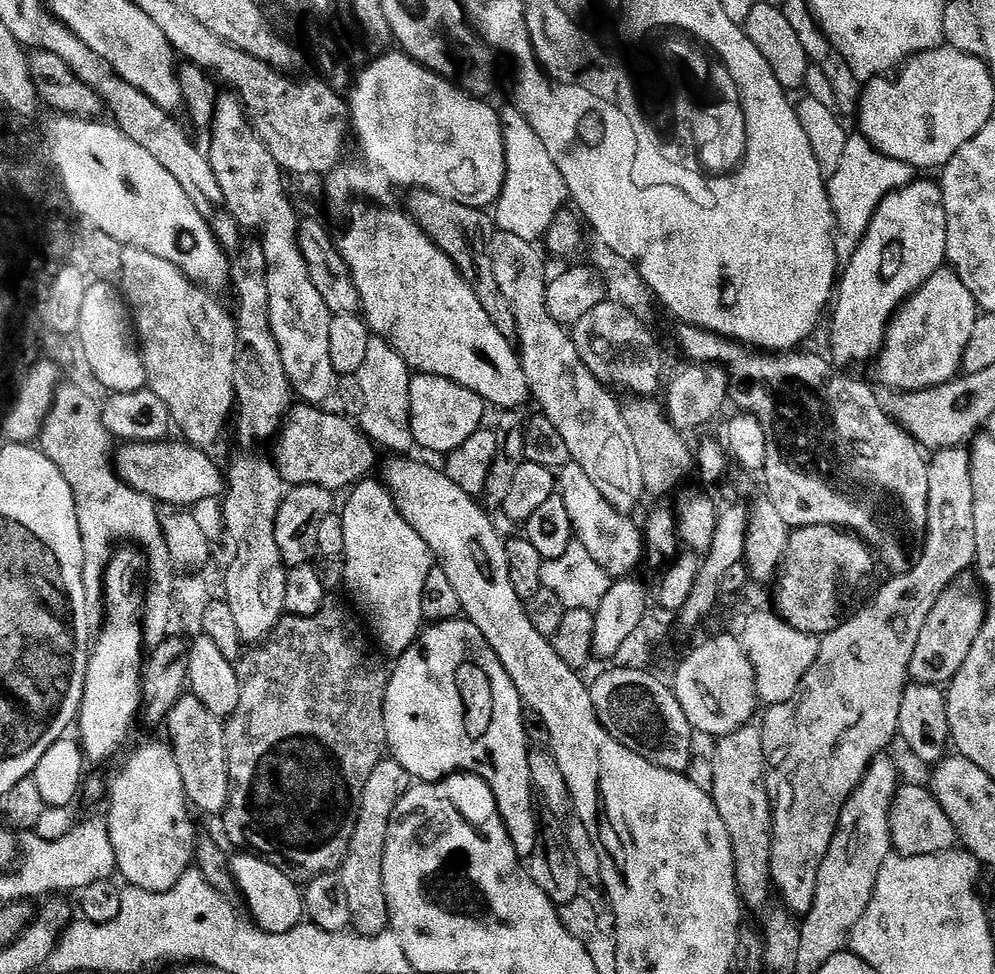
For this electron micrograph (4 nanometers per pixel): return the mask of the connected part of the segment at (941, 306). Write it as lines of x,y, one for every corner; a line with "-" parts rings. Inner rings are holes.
945,266
939,268
925,284
920,287
909,300
904,301
893,316
892,321
888,324
888,332
884,335
884,344
880,348
879,355
874,361
876,367
876,376
888,388
893,388
893,393
903,394
905,392
921,392
927,388
937,388
940,384
948,384
955,380
958,373
961,371
964,362
964,351
966,350
966,342
970,342
970,333
974,330
974,322
978,315
978,309
974,298
970,294
970,290
966,290
966,286
962,286
962,278
958,278
958,274
953,272
951,267

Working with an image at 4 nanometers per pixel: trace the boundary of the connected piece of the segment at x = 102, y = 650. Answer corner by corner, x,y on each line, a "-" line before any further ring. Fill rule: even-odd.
124,546
113,551
108,568
104,571
106,619
100,637
97,640
95,637
90,648
84,697
78,717
78,743
91,763
93,760
100,764
110,759
127,742
132,723
137,723
141,715
141,677
146,663
146,647
141,624
142,600
139,595
132,595
136,592
136,579
145,568
145,557
135,547

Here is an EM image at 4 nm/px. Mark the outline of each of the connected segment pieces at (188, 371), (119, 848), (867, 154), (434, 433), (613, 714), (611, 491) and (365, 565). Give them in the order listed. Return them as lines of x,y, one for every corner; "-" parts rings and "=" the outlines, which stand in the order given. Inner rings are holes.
125,247
118,261
118,276
120,272
120,284
118,283
119,291
122,293
129,309
130,315
134,321
134,331
138,337
140,353
144,359
146,366
146,378
148,379
147,387
154,394
158,394
158,398
162,398
162,402
166,406
168,415
172,417
172,423
178,429
179,435
183,437
189,444
193,444
195,448
205,450
211,449
211,444
220,436
220,430
224,426
224,422
229,421
230,413
234,408
234,354
236,353
236,321
233,313
224,309
224,304
219,300
219,295
213,294
207,288
201,288
195,284
190,278
186,278
186,274
180,268
176,268
170,262
166,262
162,258
158,258
154,254
150,254
146,250
138,250
137,248
=
167,743
142,745
121,766
112,784
110,780
107,802
106,819
119,875
124,875
133,888
151,892
173,888
182,874
193,867
198,839
182,782
182,770
178,770
171,747
=
849,135
846,150
839,159
838,170
827,180
828,197
832,213
836,219
836,258
846,262
858,250
866,230
870,226
876,207
890,193
895,192
914,179
914,169
906,162
898,162
886,154
882,154
864,136
=
413,375
410,382
410,422
414,438
426,450
453,452
470,434
481,431
486,405
484,399
458,382
437,376
=
615,666
605,670
590,689
598,722
602,722
610,738
622,742
626,750
634,750
634,754
646,758
646,762
654,762
654,766
662,766
671,772
687,773
694,759
694,729
686,714
682,714
675,691
649,672
=
499,230
493,231
488,241
488,253
490,254
490,266
494,266
494,278
496,279
496,281
498,281
498,290
502,290
502,295
504,295
504,297
506,298
506,302
510,302
510,310
514,310
514,318
516,319
516,340
518,341
520,365
522,366
522,370
526,370
526,382
528,383
528,390
529,390
531,399
534,401
534,404
536,400
537,406
540,407
537,409
539,409
539,411
544,415
544,417
546,417
546,419
548,419
550,422
554,422
554,427
557,428
558,434
562,434
562,439
564,439
564,441
566,442
566,446
570,450
570,454
572,455
572,463
577,464
578,466
582,466
582,470
586,470
586,478
590,478
590,482
594,482
594,486
598,486
598,494
602,494
602,498
606,498
606,502
610,502
610,506
614,506
614,510
618,510
619,512
623,512
625,514
635,513
634,510
636,508
636,503
639,502
640,496
643,497
645,495
644,483
642,482
642,465
640,465
640,461
638,459
638,453
637,453
636,447
634,447
634,441
632,439
632,435
630,434
630,430
626,426
626,418
624,417
624,410
623,410
621,401
619,402
616,401
615,398
612,397
615,395
613,395
613,393
609,391
609,389
604,385
604,383
598,378
594,378
594,374
590,374
590,370
586,366
586,362
582,362
582,358
580,357
580,355
578,354
578,350
574,346
574,342
572,341
569,329
565,327
565,325
559,324
559,322
556,319
554,319
554,317
550,314
548,307
546,306
546,294
548,293
548,282
549,282
550,276
549,276
549,273
547,274
544,273
545,257
542,255
542,252
541,252
542,257
540,257
540,252
536,248
539,248
539,247
537,247
537,245
533,243
533,241
531,240
527,240
526,238
517,238
515,234
506,234
505,232
501,232
=
365,478
359,484
353,484
342,509
346,526
343,587
348,588
351,603
362,617
371,639
382,652
384,647
383,655
398,658
410,650
425,627
422,586
434,561
426,542
418,538
418,530
402,518
388,489
379,479
372,479

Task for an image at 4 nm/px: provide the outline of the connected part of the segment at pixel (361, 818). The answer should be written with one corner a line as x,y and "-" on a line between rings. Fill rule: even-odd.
394,758
380,760
378,766
374,766
370,779
366,782
366,790
362,794
362,802
354,826
354,834
350,838
348,853
339,871
350,901
351,927
359,935
376,936
380,932
389,931
388,903
384,893
382,862
386,854
388,827
392,821
392,815
398,802
406,795
413,783
414,777

